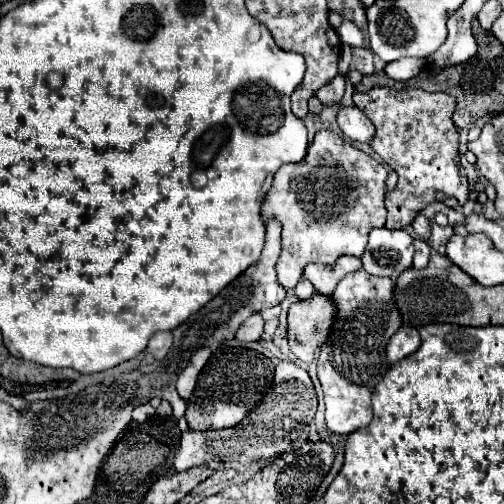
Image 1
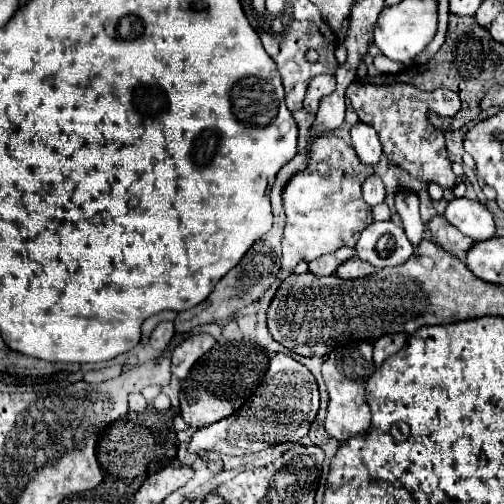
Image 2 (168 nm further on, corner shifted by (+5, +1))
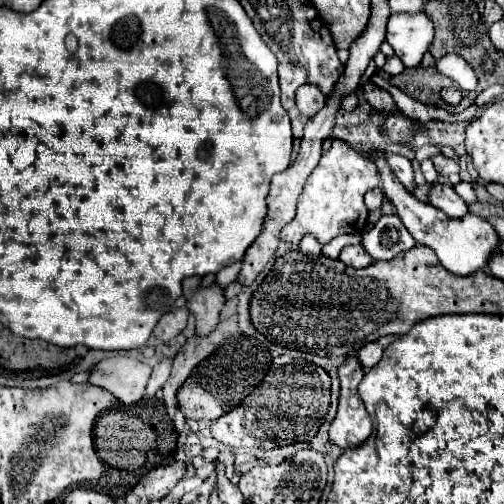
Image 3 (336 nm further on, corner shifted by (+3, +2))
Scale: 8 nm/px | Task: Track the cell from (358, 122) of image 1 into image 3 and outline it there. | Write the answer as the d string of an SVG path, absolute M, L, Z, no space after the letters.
M379 148L371 150L367 154L367 160L377 166L387 200L395 206L397 216L401 218L405 228L411 232L411 236L417 240L417 244L423 244L423 246L435 250L441 264L447 270L451 270L453 274L465 276L465 274L471 274L471 272L477 272L477 270L485 268L485 264L489 262L493 250L499 244L499 236L495 234L493 226L487 220L483 220L475 214L467 214L465 218L455 220L455 218L449 218L445 212L437 210L435 206L431 206L427 202L419 202L413 194L409 194L401 186L401 182L397 182L397 176L393 174L393 170L389 170L389 164L385 162L385 154Z

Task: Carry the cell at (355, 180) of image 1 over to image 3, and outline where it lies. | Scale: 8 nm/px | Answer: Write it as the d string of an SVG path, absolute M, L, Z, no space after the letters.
M325 138L323 156L313 174L307 178L305 188L297 202L295 218L281 230L281 242L287 244L289 250L299 248L303 236L311 234L321 246L339 234L361 234L367 228L367 206L363 196L369 188L377 188L381 182L377 168L359 152L355 152L341 138Z

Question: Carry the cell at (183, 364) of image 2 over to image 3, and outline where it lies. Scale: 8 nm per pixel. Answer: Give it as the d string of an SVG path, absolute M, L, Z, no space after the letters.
M201 278L189 280L187 282L189 288L185 288L185 294L187 294L187 308L197 318L195 336L205 338L219 324L219 312L221 312L223 304L225 304L225 296L217 286L211 286L207 290L195 290L199 286L199 282L201 282Z

